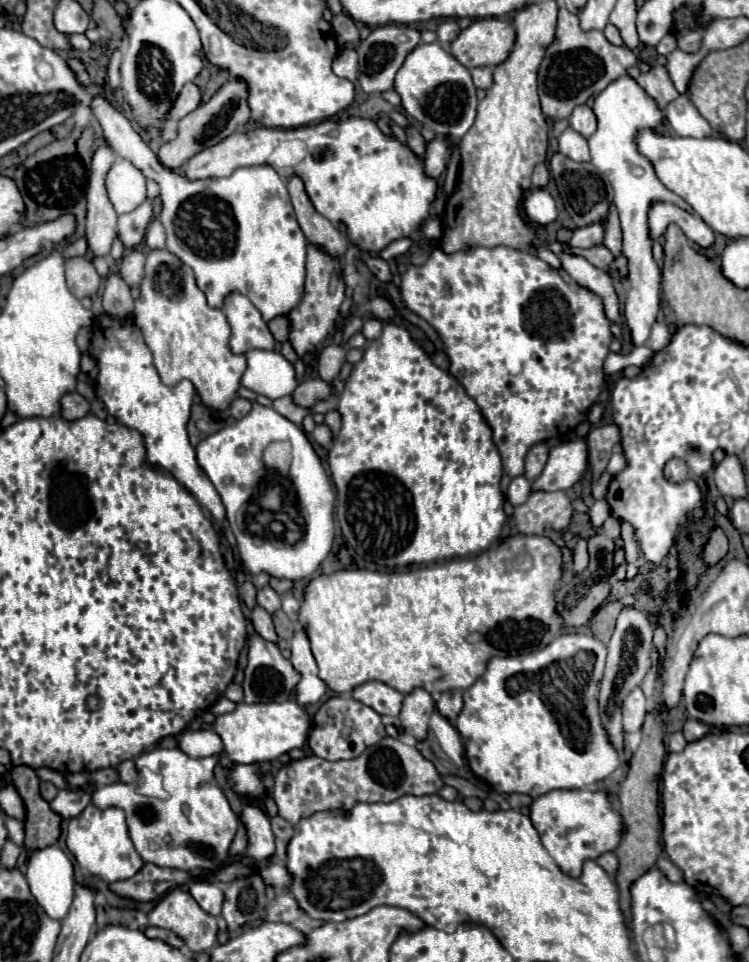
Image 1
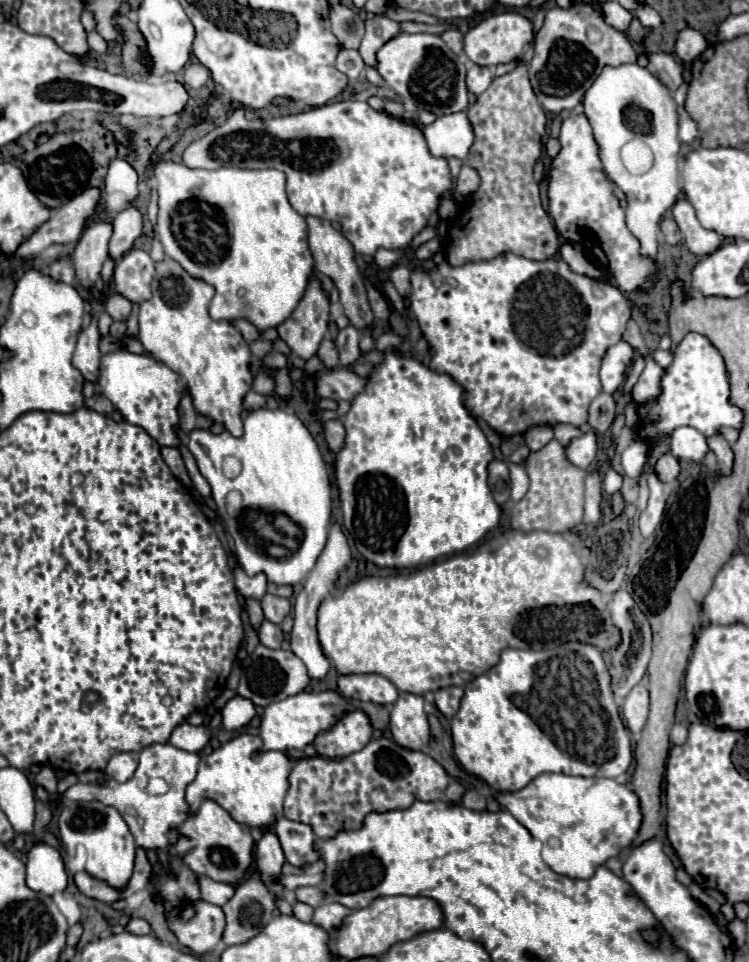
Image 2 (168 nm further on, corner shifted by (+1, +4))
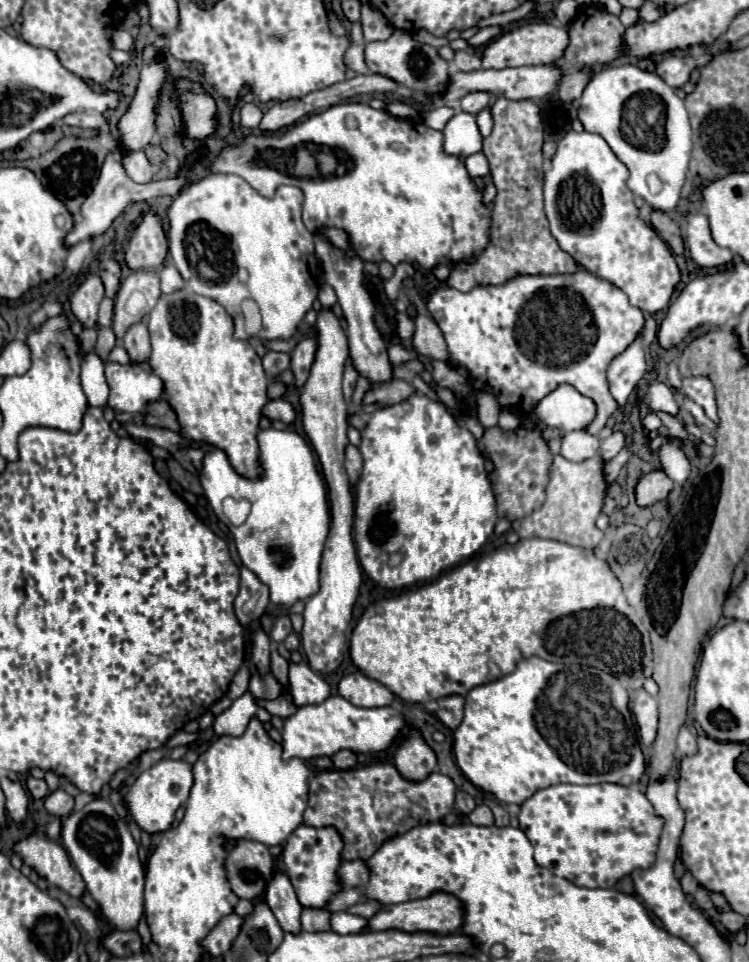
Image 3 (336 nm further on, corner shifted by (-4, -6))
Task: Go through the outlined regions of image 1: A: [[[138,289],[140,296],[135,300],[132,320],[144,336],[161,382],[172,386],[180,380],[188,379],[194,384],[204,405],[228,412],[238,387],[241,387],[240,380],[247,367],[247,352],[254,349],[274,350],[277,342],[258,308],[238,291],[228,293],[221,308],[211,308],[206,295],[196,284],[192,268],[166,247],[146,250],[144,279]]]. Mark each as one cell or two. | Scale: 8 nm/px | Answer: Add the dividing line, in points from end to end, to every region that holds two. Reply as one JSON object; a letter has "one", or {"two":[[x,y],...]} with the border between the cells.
{"A":{"two":[[221,308],[230,326],[228,347],[235,354],[244,355]]}}

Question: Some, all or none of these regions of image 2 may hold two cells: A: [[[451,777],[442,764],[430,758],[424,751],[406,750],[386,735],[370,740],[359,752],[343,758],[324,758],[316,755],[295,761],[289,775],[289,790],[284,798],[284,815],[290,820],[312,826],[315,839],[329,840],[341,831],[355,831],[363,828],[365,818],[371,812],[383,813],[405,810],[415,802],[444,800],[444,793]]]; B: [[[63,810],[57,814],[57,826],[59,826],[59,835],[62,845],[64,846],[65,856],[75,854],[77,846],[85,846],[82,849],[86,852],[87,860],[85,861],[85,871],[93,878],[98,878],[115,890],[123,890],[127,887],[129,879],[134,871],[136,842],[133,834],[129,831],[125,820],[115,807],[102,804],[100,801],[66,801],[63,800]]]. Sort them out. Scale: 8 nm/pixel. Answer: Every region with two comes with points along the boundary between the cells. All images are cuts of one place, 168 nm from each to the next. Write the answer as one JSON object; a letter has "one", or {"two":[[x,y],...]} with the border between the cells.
{"A":"one","B":"one"}

